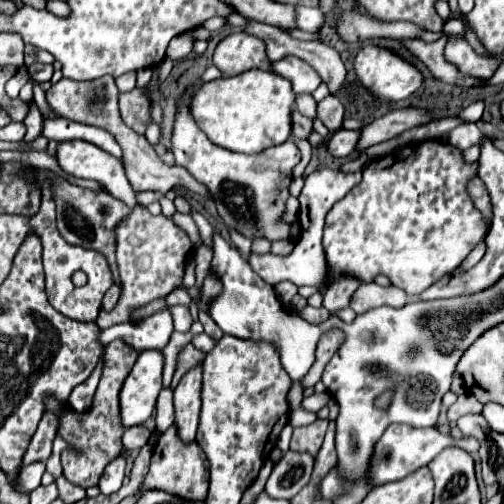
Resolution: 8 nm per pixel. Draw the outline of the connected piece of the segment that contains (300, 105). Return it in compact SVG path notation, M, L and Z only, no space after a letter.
M297 95L297 99L295 99L295 107L303 113L303 115L307 115L309 119L315 119L315 115L317 115L317 103L315 103L315 99L311 97L311 95Z

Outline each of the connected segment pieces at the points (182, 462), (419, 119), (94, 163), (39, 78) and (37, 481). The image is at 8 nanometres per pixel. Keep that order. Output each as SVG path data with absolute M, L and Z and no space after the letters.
M171 425L165 433L159 435L153 447L151 467L141 487L143 489L163 489L163 491L169 491L173 495L179 495L191 501L203 501L209 489L209 465L207 465L207 457L201 451L199 443L197 441L181 443L177 439L177 427Z
M397 109L387 113L381 119L375 119L373 123L365 125L361 129L361 139L357 141L355 151L365 151L371 145L383 143L393 139L395 135L425 125L429 121L429 113L427 111L417 111L417 109Z
M61 141L57 143L57 153L55 153L55 159L59 163L59 167L69 173L69 175L75 175L75 177L83 177L83 179L95 179L99 183L103 183L107 187L107 191L123 201L127 207L137 207L137 193L133 191L133 187L129 185L129 179L123 171L123 165L119 159L115 159L113 155L105 153L103 149L95 147L93 143L87 143L87 141Z
M33 63L29 67L29 75L33 81L37 83L43 83L43 81L49 81L51 75L53 75L53 65L45 65L45 63Z
M37 461L37 463L31 463L31 465L25 465L23 471L19 473L19 481L17 485L13 483L13 487L21 493L31 493L31 489L35 489L37 485L41 485L41 477L45 473L45 463Z

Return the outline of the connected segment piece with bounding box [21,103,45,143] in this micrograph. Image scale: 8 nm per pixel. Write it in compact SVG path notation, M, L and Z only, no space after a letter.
M33 103L33 107L29 107L29 115L25 117L25 127L27 127L27 133L25 133L25 137L21 139L23 143L31 143L31 141L35 141L37 137L41 137L41 127L43 127L43 115L39 113L39 109L37 109L37 105Z

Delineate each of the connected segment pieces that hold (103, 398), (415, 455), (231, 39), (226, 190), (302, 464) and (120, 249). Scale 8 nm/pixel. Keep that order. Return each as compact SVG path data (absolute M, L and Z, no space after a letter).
M115 339L107 345L105 351L105 363L103 363L103 375L97 387L97 393L93 397L93 407L85 413L77 413L71 407L67 407L67 403L59 403L55 399L47 399L47 407L49 409L57 409L63 407L61 413L61 427L59 427L59 435L65 439L69 445L69 449L65 449L61 453L61 463L63 463L63 475L79 485L79 487L93 487L99 483L101 473L105 471L105 467L117 459L123 453L123 443L121 443L121 435L123 435L123 425L121 425L121 417L119 417L119 389L125 381L125 377L129 375L133 363L137 361L137 353L127 347L127 343L121 343L121 339Z
M389 425L381 437L381 441L377 441L375 445L375 453L373 453L373 461L371 461L371 485L377 487L381 483L389 483L389 481L397 481L407 477L409 473L417 471L419 467L429 465L443 449L447 447L459 447L467 453L473 454L479 451L479 443L473 437L461 437L455 439L451 435L439 433L435 427L431 429L415 429L411 425Z
M231 33L221 39L215 49L213 63L223 71L225 77L239 75L249 69L273 69L265 53L265 41L247 33Z
M181 103L175 117L171 143L175 163L185 167L199 183L207 187L219 217L229 229L235 229L251 241L263 237L273 243L289 237L293 223L283 221L283 213L289 199L289 185L293 181L293 167L301 161L301 153L291 139L255 155L233 153L213 145L195 125L193 115L189 113L189 105Z
M289 449L273 467L273 473L265 485L265 493L269 493L273 499L291 499L309 483L313 461L313 455Z
M133 209L133 213L121 221L115 229L117 235L117 265L123 281L123 293L117 307L111 313L101 311L97 317L97 327L107 329L111 325L129 321L129 313L137 307L143 307L155 299L167 297L173 289L183 283L185 261L191 255L191 241L183 229L179 229L173 221L159 215L153 217L147 211Z

